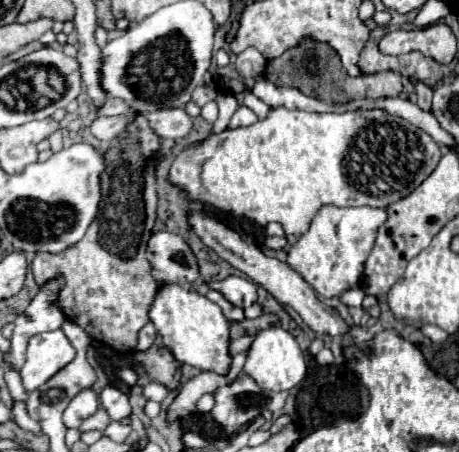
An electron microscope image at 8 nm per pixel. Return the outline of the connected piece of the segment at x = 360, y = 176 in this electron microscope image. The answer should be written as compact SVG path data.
M276 107L276 109L270 109L268 117L262 119L262 121L256 121L254 125L250 127L240 127L240 129L226 129L218 135L208 135L206 139L202 141L196 141L188 147L182 149L182 153L174 159L172 167L170 167L170 177L168 181L182 189L190 201L202 201L202 203L208 203L210 207L222 211L222 213L228 213L232 217L246 217L250 221L254 221L256 225L260 227L266 227L268 223L276 221L284 227L284 233L286 235L304 235L310 227L310 221L312 217L318 213L320 207L324 205L336 205L336 207L362 207L362 205L368 205L368 207L388 207L404 197L408 197L432 171L434 167L438 165L440 161L440 147L438 143L428 135L424 133L422 129L414 127L412 123L408 123L406 119L402 117L396 117L396 115L390 115L386 113L384 109L370 109L370 111L346 111L346 113L308 113L308 111L300 111L300 109L286 109L286 107Z

